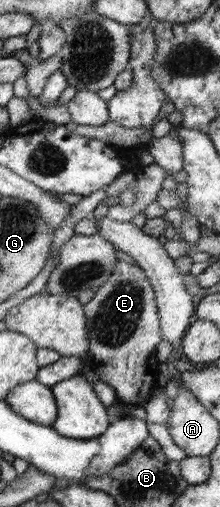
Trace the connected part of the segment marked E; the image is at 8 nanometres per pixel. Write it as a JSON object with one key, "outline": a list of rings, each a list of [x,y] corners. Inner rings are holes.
{"outline":[[[119,260],[118,267],[112,271],[108,281],[83,306],[83,310],[95,374],[99,376],[99,380],[115,390],[119,402],[144,407],[152,397],[153,389],[157,387],[160,362],[156,358],[156,349],[163,341],[155,291],[148,281],[146,272],[139,265]]]}

